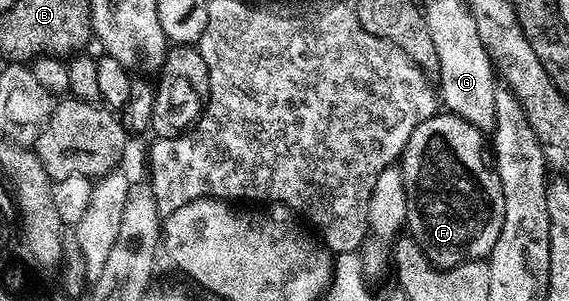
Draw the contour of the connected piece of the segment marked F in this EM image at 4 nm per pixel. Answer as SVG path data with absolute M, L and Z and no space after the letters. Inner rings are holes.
M411 134L407 142L407 146L422 146L422 152L420 152L420 168L418 168L416 184L406 192L405 227L420 246L420 250L438 270L455 268L457 264L463 264L465 260L481 260L489 257L493 244L501 232L502 224L501 215L495 209L494 212L490 209L481 186L474 181L475 173L467 168L464 162L460 162L460 158L449 146L436 146L444 142L446 137L447 134L430 134L426 140L422 140L426 144L420 144L416 134Z

